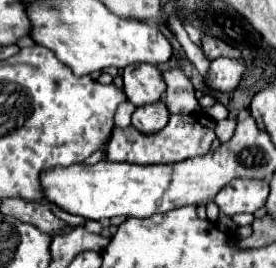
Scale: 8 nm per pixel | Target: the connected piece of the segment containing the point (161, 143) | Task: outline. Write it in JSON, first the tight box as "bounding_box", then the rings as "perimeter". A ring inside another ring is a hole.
{"bounding_box":[107,113,215,165],"perimeter":[[[203,113],[171,115],[167,127],[163,127],[157,135],[143,135],[135,127],[127,127],[127,129],[115,127],[107,145],[107,159],[139,163],[139,165],[177,163],[195,155],[205,155],[211,149],[213,139],[215,139],[215,121],[209,115]]]}

